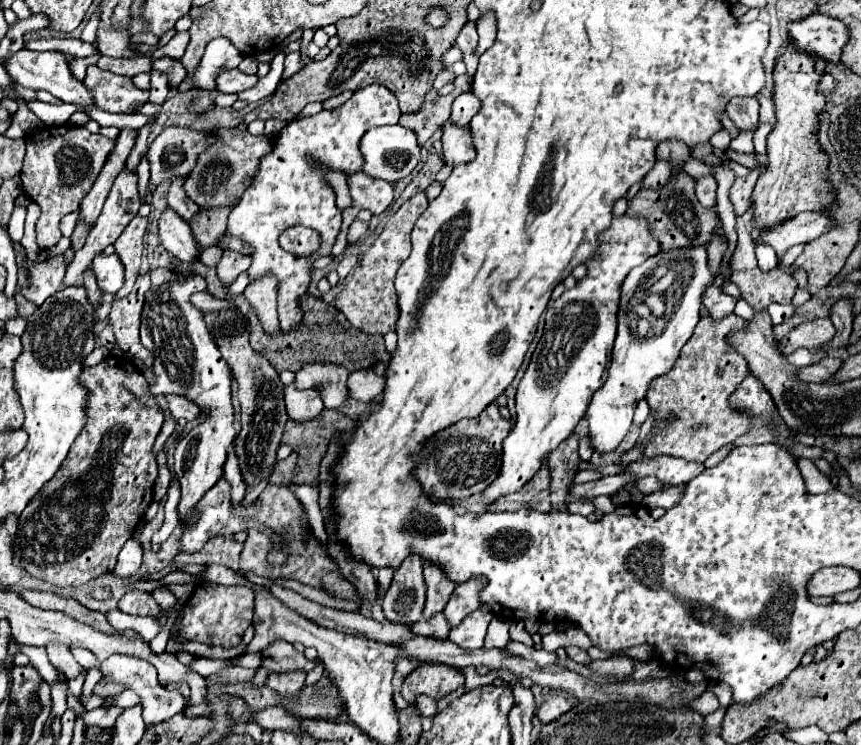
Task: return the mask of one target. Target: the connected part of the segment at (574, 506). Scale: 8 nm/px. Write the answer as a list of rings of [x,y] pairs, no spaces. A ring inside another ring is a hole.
[[[573,501],[573,503],[567,503],[567,511],[587,517],[587,515],[591,515],[595,509],[593,509],[593,503],[589,503],[589,501]]]

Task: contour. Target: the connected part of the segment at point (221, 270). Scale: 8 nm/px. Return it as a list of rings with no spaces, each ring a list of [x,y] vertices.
[[[229,249],[224,250],[223,257],[221,257],[219,265],[217,265],[219,281],[221,281],[223,285],[231,285],[239,274],[247,271],[250,265],[251,258],[249,255],[241,254]]]

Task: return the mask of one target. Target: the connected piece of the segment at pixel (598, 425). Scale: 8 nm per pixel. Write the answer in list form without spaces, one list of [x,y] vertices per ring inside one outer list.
[[[687,247],[683,251],[669,251],[667,255],[675,257],[689,257],[693,259],[695,271],[691,283],[683,289],[683,297],[677,305],[671,305],[661,315],[655,315],[651,307],[645,303],[645,289],[643,279],[653,273],[653,269],[661,263],[661,255],[653,255],[645,263],[637,265],[625,279],[621,287],[621,301],[617,311],[617,339],[613,347],[613,357],[607,373],[607,381],[601,389],[595,391],[585,417],[589,419],[589,435],[595,451],[613,451],[625,437],[631,427],[633,411],[639,399],[645,397],[647,385],[667,373],[675,359],[679,357],[681,347],[693,335],[693,329],[699,321],[699,311],[703,307],[703,295],[713,283],[713,273],[709,267],[709,255],[705,247]]]

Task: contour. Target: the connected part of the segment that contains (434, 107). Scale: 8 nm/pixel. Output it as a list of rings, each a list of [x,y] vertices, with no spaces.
[[[461,75],[461,77],[457,77],[457,85],[455,85],[453,93],[440,96],[436,89],[431,89],[425,96],[421,111],[411,113],[411,115],[401,115],[399,123],[403,127],[413,129],[417,133],[417,137],[419,137],[419,143],[425,143],[450,118],[453,99],[459,93],[469,91],[469,87],[471,87],[469,77]]]

